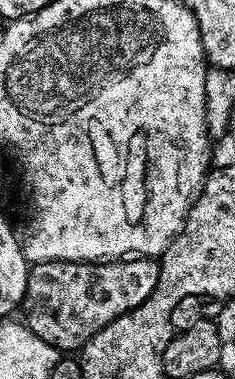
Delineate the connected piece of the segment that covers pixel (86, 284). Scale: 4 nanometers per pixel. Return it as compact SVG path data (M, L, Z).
M120 258L102 262L85 260L54 260L31 264L27 273L27 285L21 305L22 319L29 330L41 338L41 342L49 342L49 346L59 349L60 353L71 354L82 349L109 322L113 322L121 314L132 312L153 294L159 277L159 260L155 258Z

